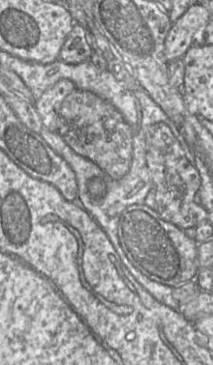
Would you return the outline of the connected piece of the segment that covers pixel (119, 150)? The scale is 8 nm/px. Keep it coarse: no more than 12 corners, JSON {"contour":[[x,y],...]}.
{"contour":[[76,88],[56,131],[112,180],[132,159],[122,114]]}

